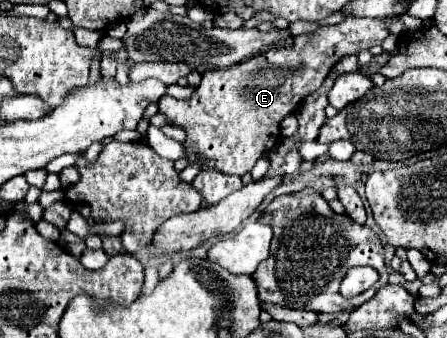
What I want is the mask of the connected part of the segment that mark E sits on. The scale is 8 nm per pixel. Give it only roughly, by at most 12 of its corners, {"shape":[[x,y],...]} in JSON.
{"shape":[[347,17],[227,69],[159,113],[189,165],[245,175],[279,123],[397,17]]}

